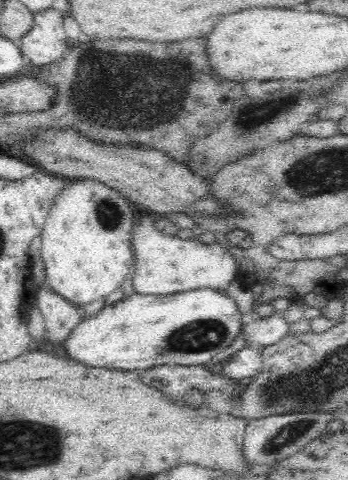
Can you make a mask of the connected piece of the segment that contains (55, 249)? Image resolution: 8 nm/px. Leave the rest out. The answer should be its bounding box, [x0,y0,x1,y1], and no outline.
[36,179,139,307]

